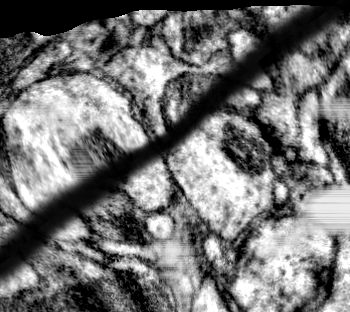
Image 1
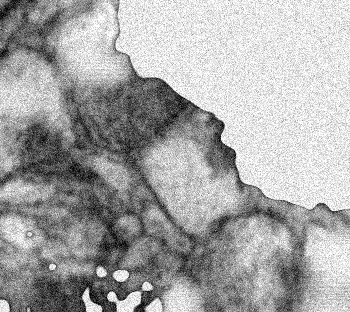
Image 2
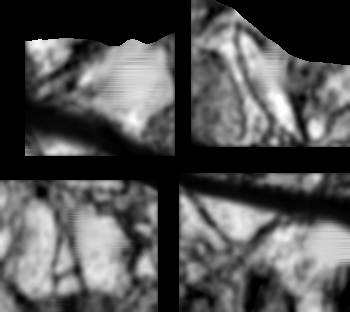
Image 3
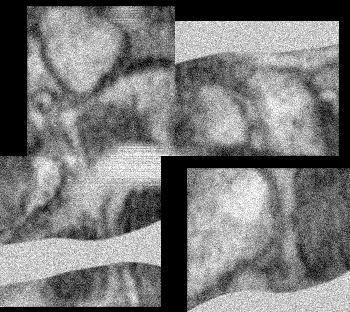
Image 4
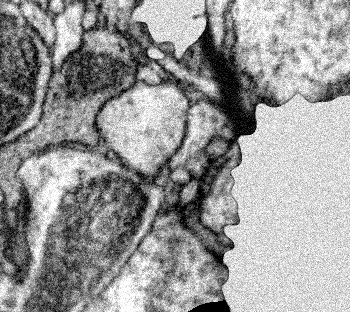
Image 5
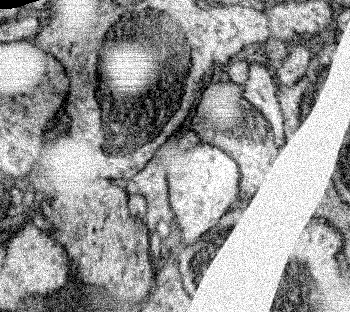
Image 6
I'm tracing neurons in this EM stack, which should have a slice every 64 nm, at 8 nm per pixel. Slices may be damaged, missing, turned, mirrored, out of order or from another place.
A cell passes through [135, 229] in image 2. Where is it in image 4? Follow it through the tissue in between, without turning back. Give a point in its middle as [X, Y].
[329, 96]

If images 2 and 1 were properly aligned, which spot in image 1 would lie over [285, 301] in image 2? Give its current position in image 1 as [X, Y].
[316, 302]

